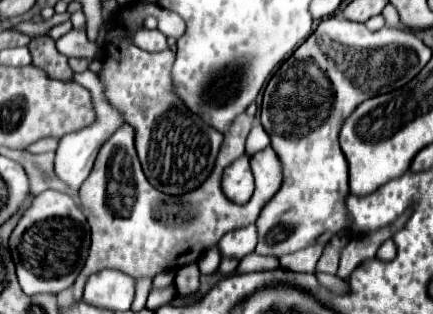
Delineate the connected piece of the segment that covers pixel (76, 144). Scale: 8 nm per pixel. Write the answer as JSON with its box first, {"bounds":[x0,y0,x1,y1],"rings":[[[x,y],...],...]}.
{"bounds":[55,71,123,191],"rings":[[[93,71],[75,73],[75,75],[73,75],[73,81],[79,83],[79,85],[83,85],[83,87],[87,87],[87,89],[91,91],[93,105],[95,105],[95,111],[97,111],[97,119],[95,119],[93,125],[81,129],[81,131],[77,131],[77,133],[69,133],[69,135],[61,137],[61,139],[59,139],[59,147],[57,147],[57,151],[55,151],[55,171],[57,171],[57,177],[59,177],[61,181],[65,181],[69,189],[77,191],[77,189],[81,187],[81,183],[89,177],[89,171],[91,171],[93,161],[95,161],[95,157],[97,157],[97,153],[99,153],[99,147],[103,145],[105,139],[109,139],[109,135],[113,135],[113,131],[115,131],[119,125],[123,125],[123,117],[119,115],[117,109],[113,109],[113,107],[105,101],[105,97],[103,97],[103,85],[101,85],[99,77],[97,77]]]}

